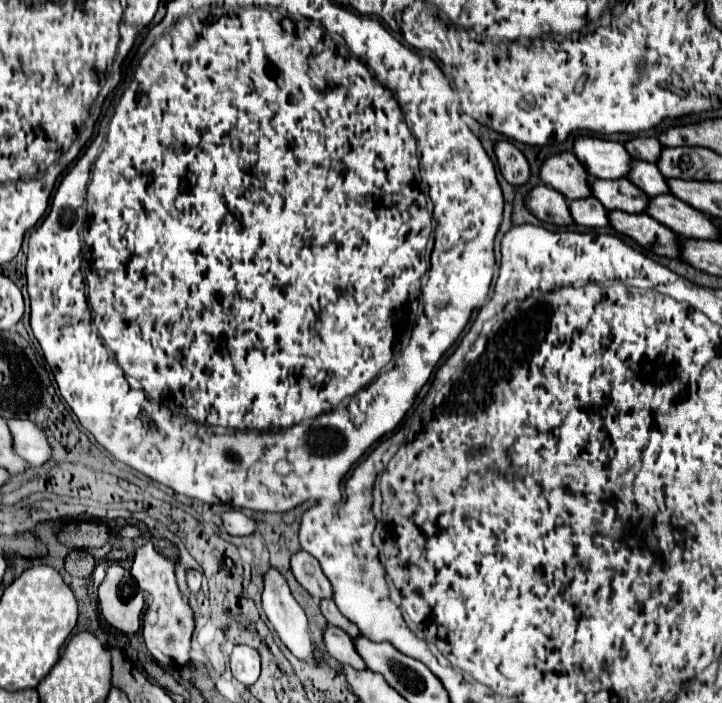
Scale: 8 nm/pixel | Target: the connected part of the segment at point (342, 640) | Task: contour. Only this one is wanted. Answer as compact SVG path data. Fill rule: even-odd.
M327 624L325 632L323 632L323 644L331 658L339 660L341 664L353 666L355 670L365 670L365 662L361 660L361 656L357 656L349 634L341 632L341 628Z

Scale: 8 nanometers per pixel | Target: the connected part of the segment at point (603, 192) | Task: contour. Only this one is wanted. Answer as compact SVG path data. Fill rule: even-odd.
M589 180L593 196L607 210L623 210L629 214L641 214L649 198L629 180Z

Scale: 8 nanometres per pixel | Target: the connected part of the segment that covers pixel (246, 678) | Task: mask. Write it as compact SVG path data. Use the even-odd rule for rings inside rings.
M235 646L231 654L231 672L241 684L245 686L255 684L261 672L259 652L251 646Z

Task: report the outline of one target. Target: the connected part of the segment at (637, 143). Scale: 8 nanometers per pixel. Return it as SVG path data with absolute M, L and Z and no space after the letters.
M643 136L627 140L627 142L623 142L623 146L625 146L625 150L627 150L633 158L637 158L637 160L647 160L647 162L657 162L657 156L659 156L659 152L661 152L661 148L663 148L663 146L657 142L657 138L643 138Z

